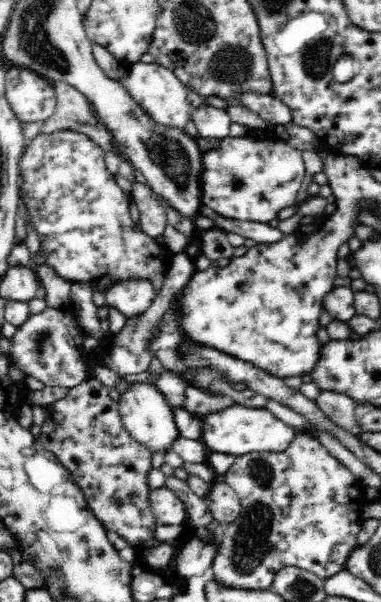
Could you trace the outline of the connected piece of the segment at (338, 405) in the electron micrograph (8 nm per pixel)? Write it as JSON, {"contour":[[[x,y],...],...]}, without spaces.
{"contour":[[[331,390],[322,391],[315,403],[331,420],[337,422],[345,430],[349,430],[351,434],[359,436],[364,432],[355,418],[358,403],[349,395]]]}

